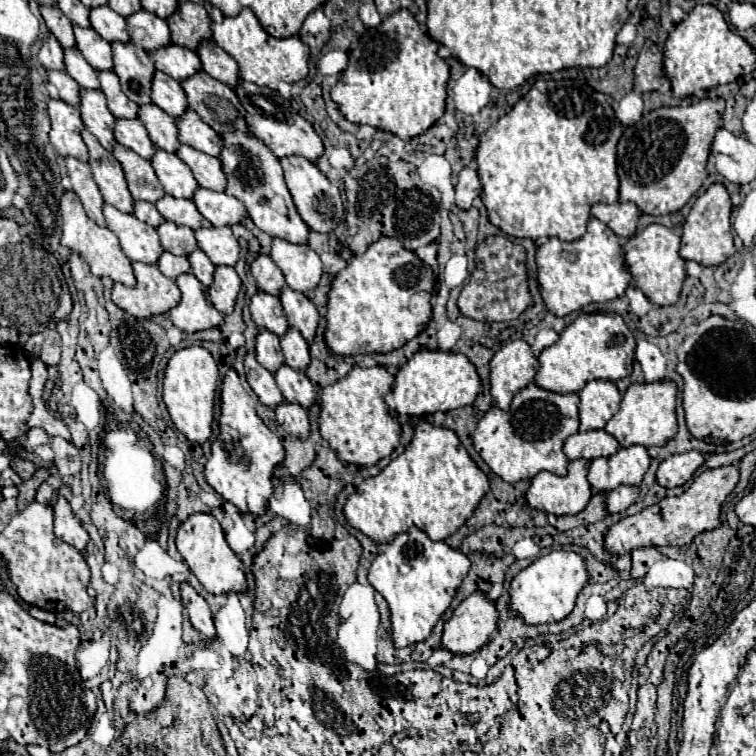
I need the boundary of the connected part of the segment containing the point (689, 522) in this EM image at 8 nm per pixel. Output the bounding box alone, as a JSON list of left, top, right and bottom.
[602,465,738,557]

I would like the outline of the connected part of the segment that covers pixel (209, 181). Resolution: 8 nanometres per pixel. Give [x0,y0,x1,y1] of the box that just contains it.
[176,145,224,191]

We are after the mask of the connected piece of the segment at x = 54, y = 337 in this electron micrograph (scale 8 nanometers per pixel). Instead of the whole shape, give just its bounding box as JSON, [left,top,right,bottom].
[40,323,62,367]

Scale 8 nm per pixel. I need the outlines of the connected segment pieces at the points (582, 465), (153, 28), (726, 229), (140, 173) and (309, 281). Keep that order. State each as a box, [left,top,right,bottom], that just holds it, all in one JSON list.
[[524,459,592,517],[126,9,170,51],[680,183,734,267],[112,143,164,203],[270,239,322,293]]

